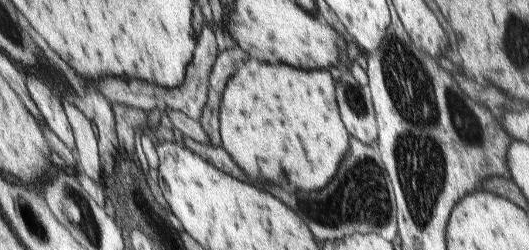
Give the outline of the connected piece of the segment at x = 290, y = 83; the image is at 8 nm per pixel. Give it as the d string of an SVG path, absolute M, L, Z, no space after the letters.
M249 58L228 79L220 102L220 135L222 146L230 151L232 159L244 169L244 173L260 182L281 184L286 177L296 189L322 189L338 171L342 157L348 153L350 139L340 117L334 81L324 69L306 71L285 63L260 63Z

